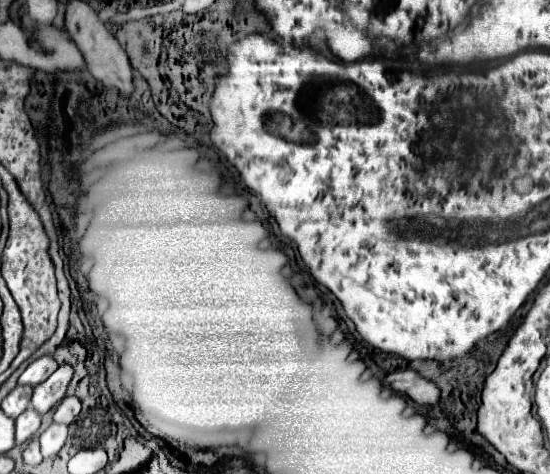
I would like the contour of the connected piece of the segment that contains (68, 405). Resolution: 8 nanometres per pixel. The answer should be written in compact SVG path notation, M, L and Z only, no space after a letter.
M65 397L65 399L59 403L53 419L55 419L57 423L67 423L67 425L69 425L69 423L79 415L79 411L81 411L81 401L79 401L77 397Z

